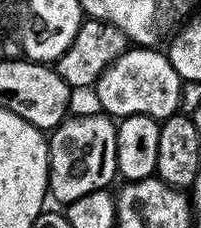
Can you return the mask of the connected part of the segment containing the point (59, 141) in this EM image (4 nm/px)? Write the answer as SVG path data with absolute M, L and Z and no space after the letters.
M106 113L75 115L50 132L47 145L47 189L50 198L68 205L94 190L110 188L117 179L117 123Z

